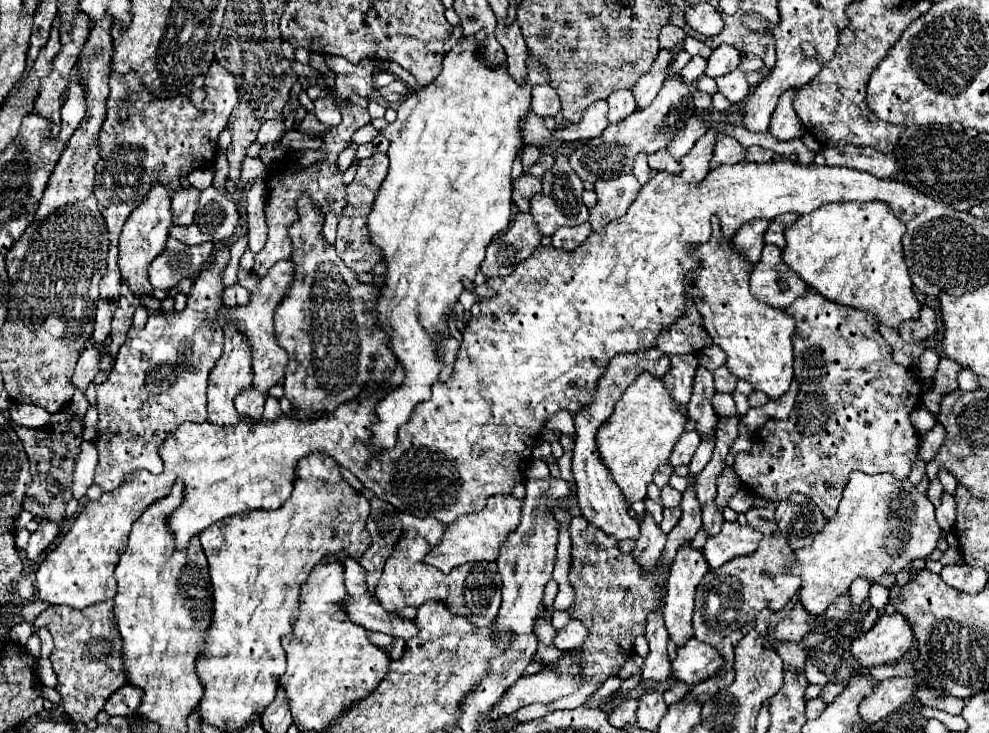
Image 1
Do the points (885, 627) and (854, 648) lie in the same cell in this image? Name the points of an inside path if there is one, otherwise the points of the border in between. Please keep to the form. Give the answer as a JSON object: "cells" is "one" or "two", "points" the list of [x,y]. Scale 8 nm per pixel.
{"cells":"one","points":[[871,642]]}

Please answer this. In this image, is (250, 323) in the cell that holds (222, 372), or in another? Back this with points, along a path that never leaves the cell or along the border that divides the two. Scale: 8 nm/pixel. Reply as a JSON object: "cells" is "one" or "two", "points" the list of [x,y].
{"cells":"two","points":[[224,330],[229,323],[234,323],[242,334],[246,334],[247,341],[250,342],[251,349],[253,350],[253,360],[251,361],[253,375]]}

